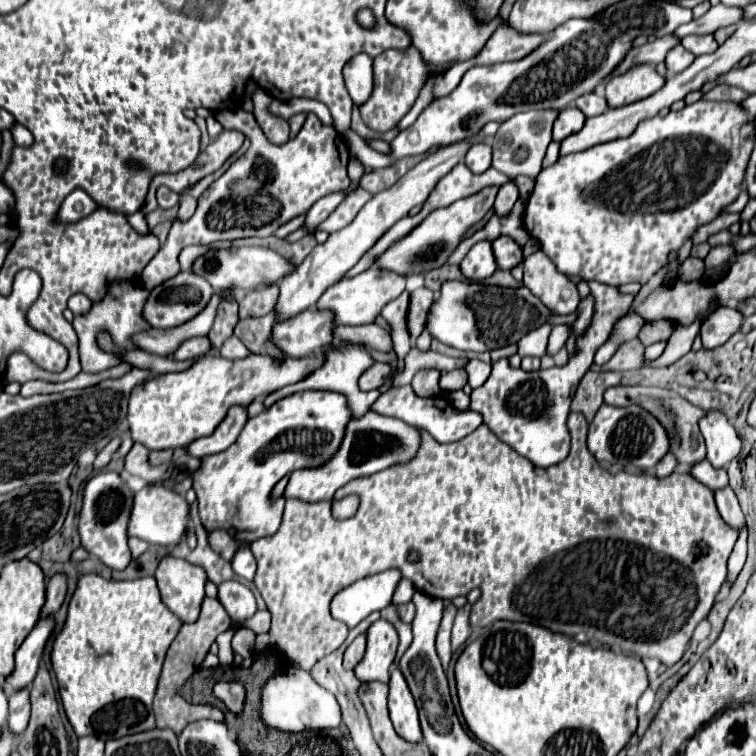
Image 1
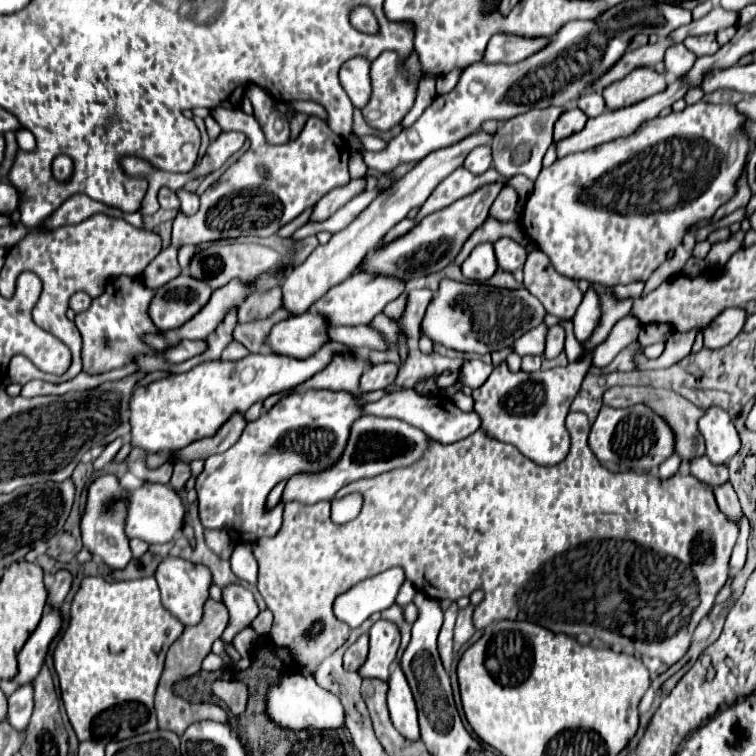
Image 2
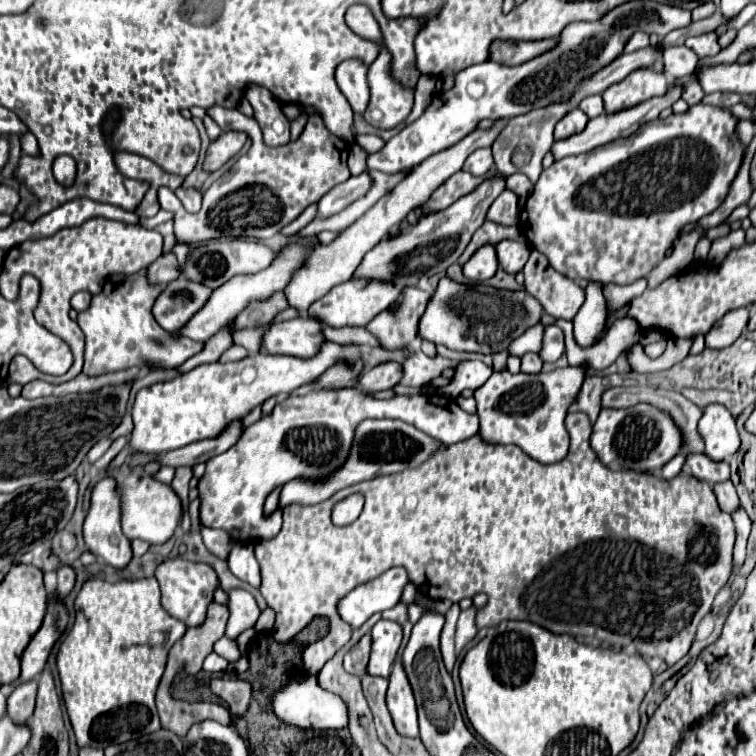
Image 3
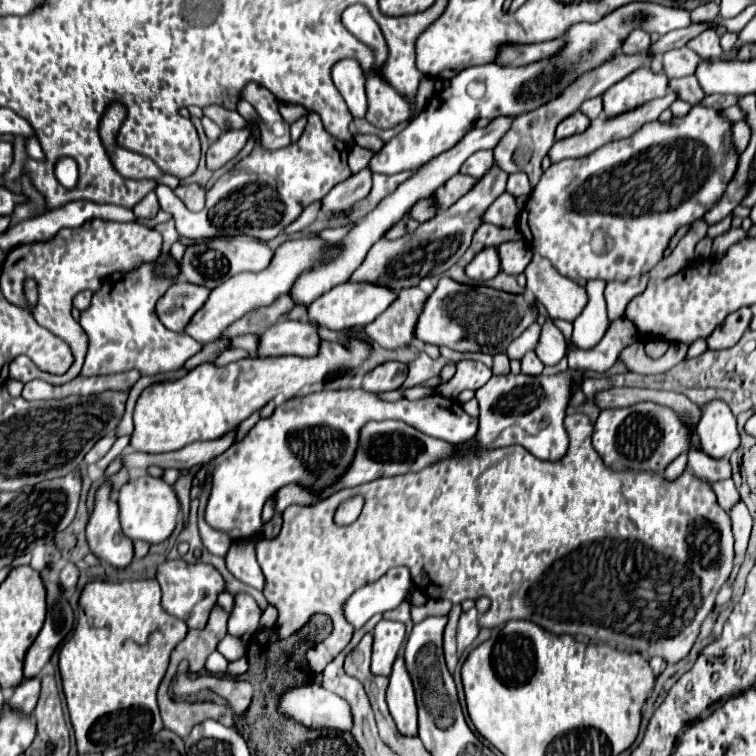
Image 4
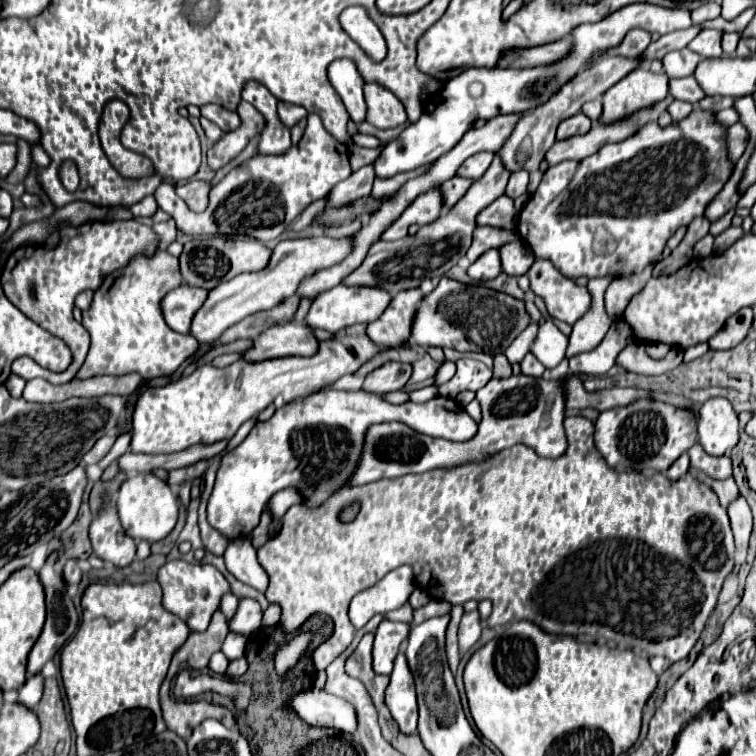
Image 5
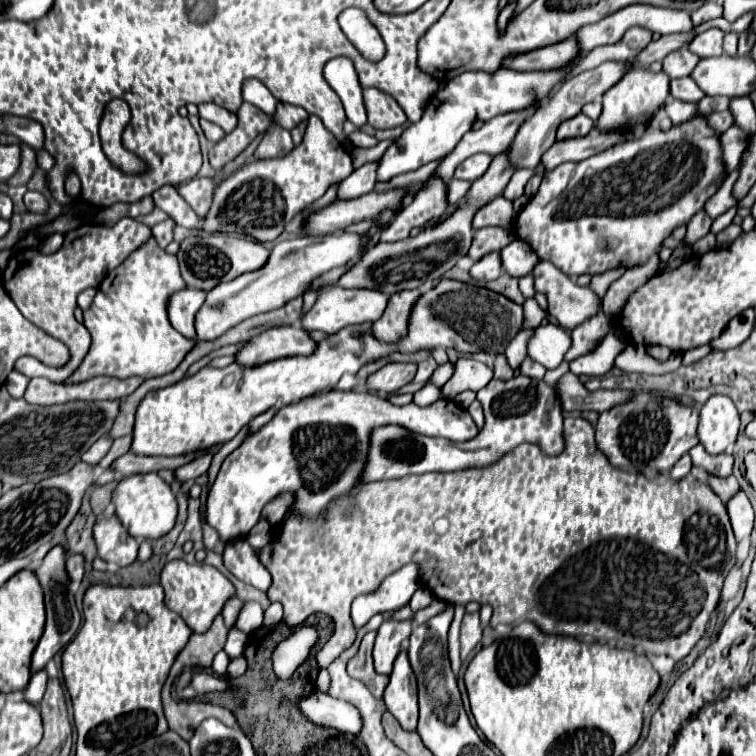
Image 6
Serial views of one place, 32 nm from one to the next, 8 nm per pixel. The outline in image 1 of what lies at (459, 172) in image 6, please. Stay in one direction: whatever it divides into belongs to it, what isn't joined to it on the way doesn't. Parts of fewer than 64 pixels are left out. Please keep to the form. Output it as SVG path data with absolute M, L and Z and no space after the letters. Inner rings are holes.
M480 142L480 144L472 144L472 148L468 148L466 152L466 166L474 172L474 174L482 174L492 166L492 148L488 142Z

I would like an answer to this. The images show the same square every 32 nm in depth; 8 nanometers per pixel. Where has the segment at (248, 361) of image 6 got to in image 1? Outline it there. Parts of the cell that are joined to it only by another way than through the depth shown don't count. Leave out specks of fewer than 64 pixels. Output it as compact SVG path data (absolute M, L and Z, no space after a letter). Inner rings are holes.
M310 308L294 318L288 318L274 326L274 342L286 356L304 358L312 356L324 346L332 344L334 320L332 312L320 312Z

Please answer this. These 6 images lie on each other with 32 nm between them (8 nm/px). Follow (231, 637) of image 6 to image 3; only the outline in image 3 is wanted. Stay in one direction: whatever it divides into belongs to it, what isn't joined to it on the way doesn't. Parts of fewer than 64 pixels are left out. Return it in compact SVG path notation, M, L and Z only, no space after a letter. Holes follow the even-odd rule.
M225 636L215 643L213 651L223 656L228 662L235 662L241 656L236 641Z

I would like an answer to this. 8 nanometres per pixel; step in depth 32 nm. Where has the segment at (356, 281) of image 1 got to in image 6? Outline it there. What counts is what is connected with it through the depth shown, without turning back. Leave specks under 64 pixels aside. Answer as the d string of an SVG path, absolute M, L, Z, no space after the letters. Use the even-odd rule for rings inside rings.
M328 288L320 292L316 304L312 310L302 318L302 326L308 332L322 330L326 334L336 334L338 330L350 326L350 324L362 324L362 322L374 322L382 316L390 296L384 296L384 292L372 292L366 288Z

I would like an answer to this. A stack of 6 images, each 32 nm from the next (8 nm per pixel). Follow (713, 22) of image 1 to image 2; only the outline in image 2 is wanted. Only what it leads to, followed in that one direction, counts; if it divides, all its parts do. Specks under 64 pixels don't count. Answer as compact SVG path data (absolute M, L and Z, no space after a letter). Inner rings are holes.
M714 6L712 12L702 16L700 20L692 20L686 26L680 26L674 30L668 38L672 38L676 44L680 44L686 36L700 36L700 34L714 34L720 28L728 28L738 22L738 12L724 12L724 8Z

